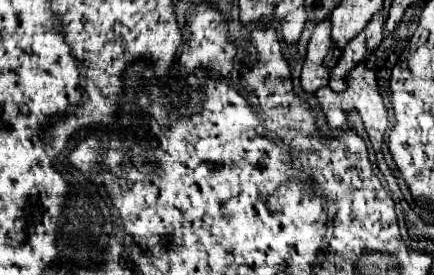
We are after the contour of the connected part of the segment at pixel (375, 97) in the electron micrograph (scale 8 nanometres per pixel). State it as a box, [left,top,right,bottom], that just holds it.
[316,63,388,135]

